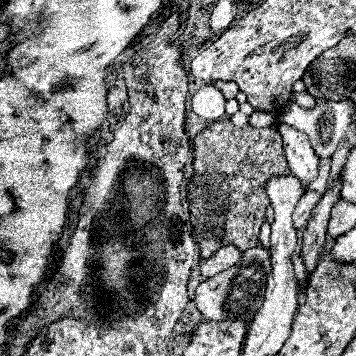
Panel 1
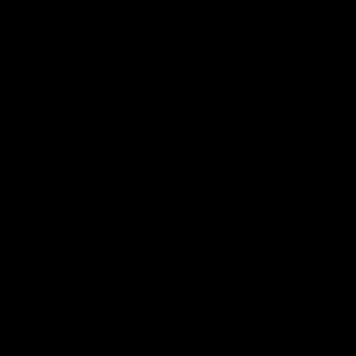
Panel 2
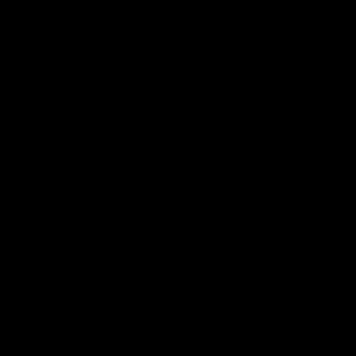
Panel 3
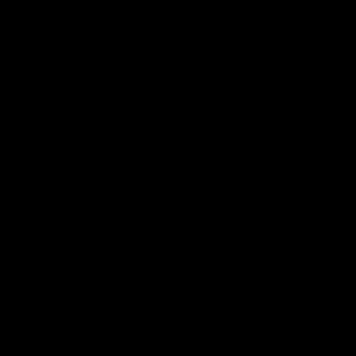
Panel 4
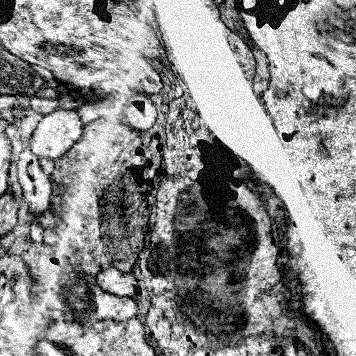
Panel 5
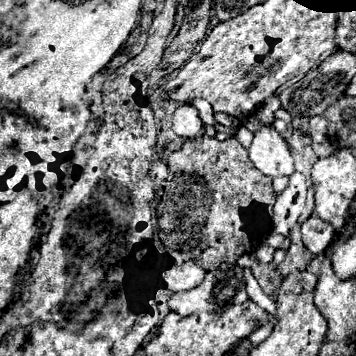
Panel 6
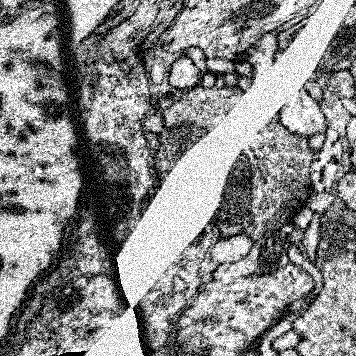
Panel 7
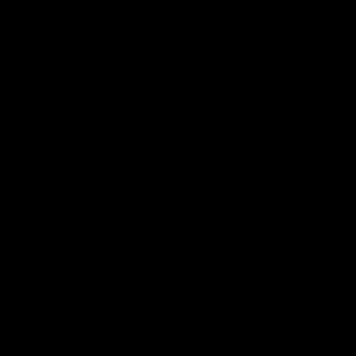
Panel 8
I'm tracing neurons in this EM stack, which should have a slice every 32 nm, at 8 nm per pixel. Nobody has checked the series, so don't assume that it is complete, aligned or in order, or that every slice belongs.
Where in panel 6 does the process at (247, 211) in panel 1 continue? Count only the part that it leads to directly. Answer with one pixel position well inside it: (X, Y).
(216, 207)

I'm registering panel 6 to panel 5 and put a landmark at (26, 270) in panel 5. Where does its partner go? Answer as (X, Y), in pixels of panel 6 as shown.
(283, 285)

